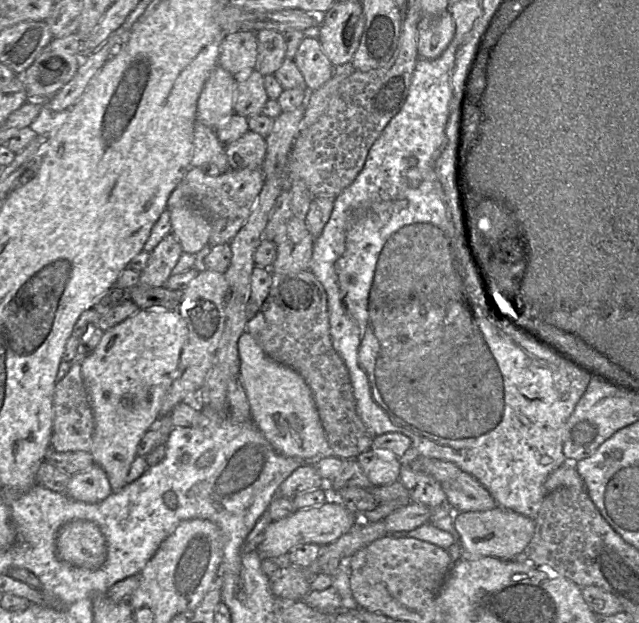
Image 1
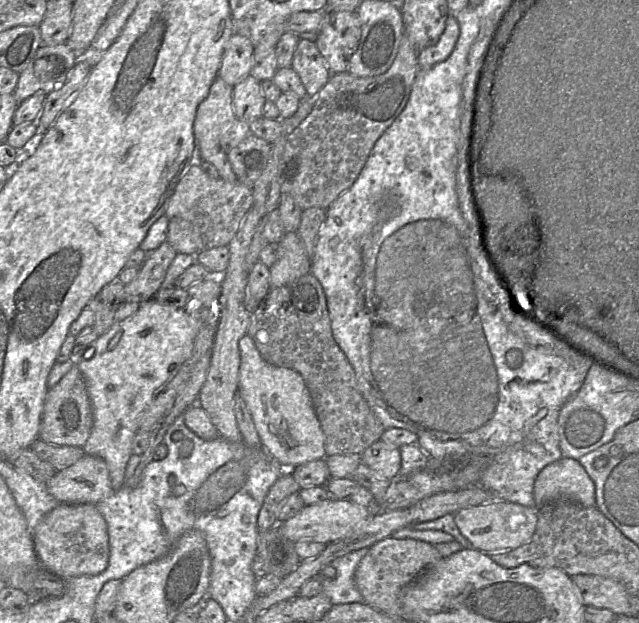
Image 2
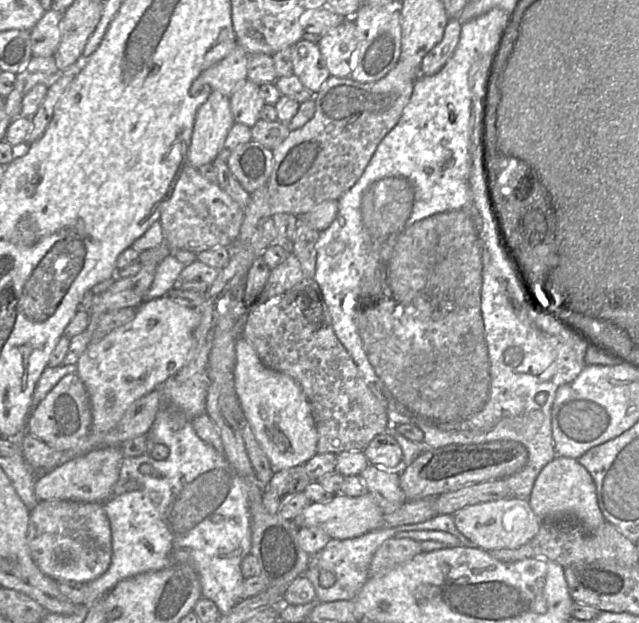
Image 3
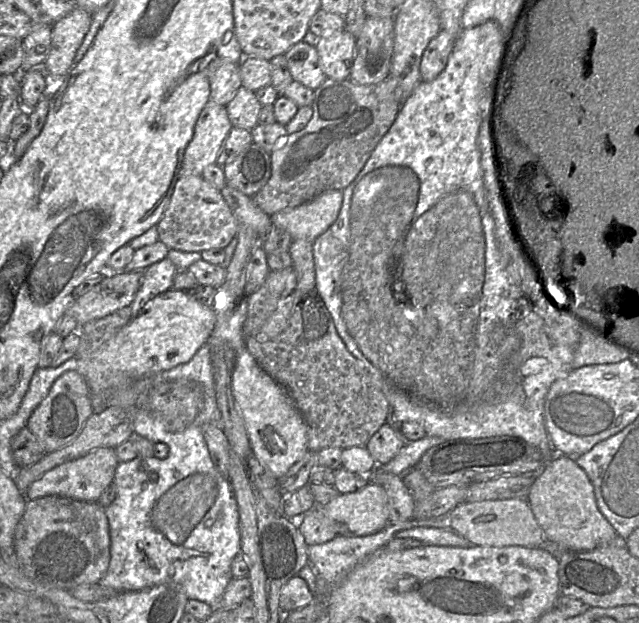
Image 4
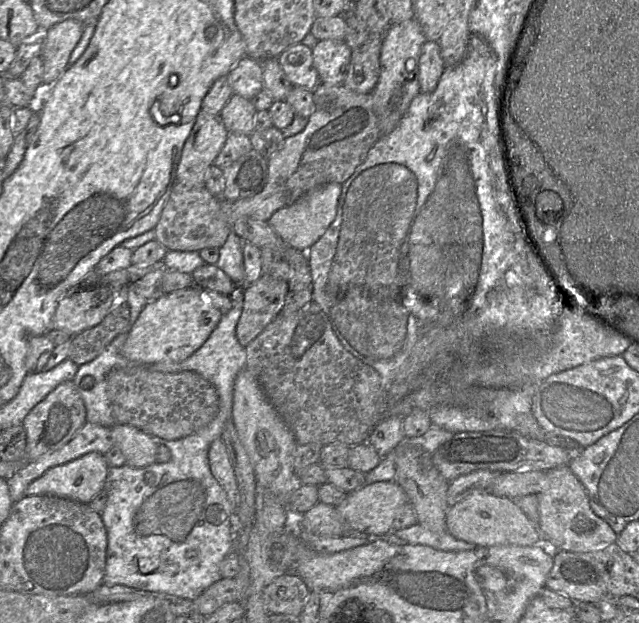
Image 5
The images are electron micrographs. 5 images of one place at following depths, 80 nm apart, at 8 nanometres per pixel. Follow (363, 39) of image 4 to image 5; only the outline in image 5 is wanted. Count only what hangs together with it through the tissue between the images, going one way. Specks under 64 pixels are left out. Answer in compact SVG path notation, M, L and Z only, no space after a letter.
M370 33L368 40L352 51L344 86L361 93L371 93L380 75L380 53L383 41L381 33Z

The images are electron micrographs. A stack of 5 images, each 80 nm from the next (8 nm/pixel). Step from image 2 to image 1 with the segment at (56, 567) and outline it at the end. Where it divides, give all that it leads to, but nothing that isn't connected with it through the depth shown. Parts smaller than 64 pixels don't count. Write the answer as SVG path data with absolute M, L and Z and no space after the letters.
M74 520L63 525L57 535L58 557L73 566L100 568L106 561L107 545L99 526L87 520Z

